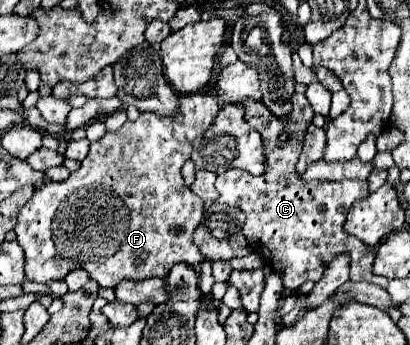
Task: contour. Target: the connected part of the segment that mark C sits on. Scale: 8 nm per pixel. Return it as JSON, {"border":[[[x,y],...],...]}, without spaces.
{"border":[[[293,93],[291,111],[285,115],[285,121],[283,121],[283,117],[275,117],[275,113],[263,101],[257,101],[257,99],[245,99],[245,101],[241,101],[241,107],[245,109],[245,121],[263,137],[263,145],[267,151],[267,169],[263,175],[259,176],[253,176],[237,168],[229,169],[217,177],[215,187],[219,191],[217,203],[235,205],[247,215],[245,225],[243,225],[243,233],[249,241],[249,249],[253,253],[261,255],[281,275],[283,287],[289,291],[295,291],[307,279],[319,281],[323,271],[327,269],[327,265],[341,253],[349,253],[349,257],[351,257],[351,281],[369,281],[369,283],[375,283],[375,285],[385,289],[389,279],[379,277],[371,271],[373,259],[375,259],[373,249],[369,249],[367,245],[361,245],[361,253],[359,253],[359,241],[355,237],[349,237],[343,231],[345,213],[351,209],[351,203],[365,199],[365,195],[369,195],[367,183],[365,181],[349,181],[349,179],[339,181],[339,183],[333,183],[333,181],[305,183],[305,181],[301,181],[301,175],[295,171],[295,163],[297,163],[299,153],[301,153],[299,147],[303,143],[305,129],[313,117],[313,109],[311,109],[307,97],[303,93]]]}

